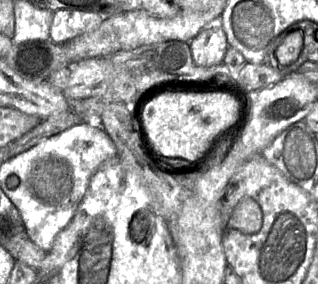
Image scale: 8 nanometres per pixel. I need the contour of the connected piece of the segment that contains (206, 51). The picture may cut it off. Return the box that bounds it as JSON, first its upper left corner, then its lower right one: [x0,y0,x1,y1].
[189,20,228,67]

